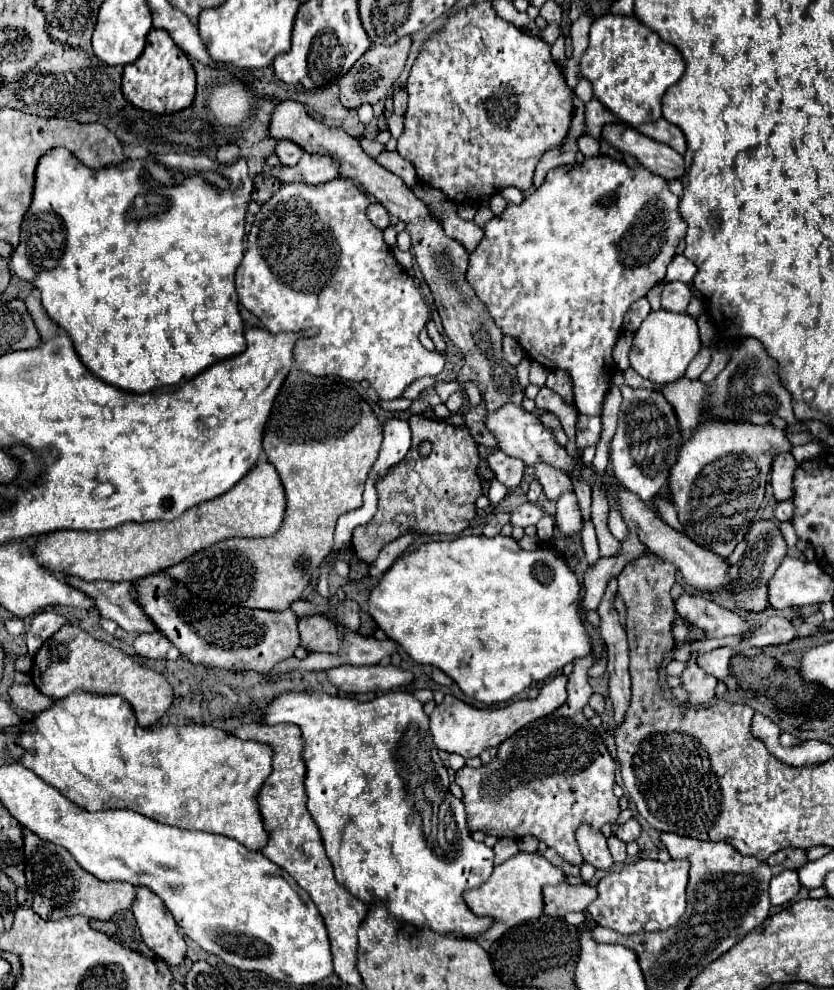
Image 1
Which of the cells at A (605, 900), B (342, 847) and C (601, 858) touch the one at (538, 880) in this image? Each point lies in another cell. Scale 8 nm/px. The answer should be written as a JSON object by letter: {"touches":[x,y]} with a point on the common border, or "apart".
{"A":"apart","B":{"touches":[475,913]},"C":"apart"}

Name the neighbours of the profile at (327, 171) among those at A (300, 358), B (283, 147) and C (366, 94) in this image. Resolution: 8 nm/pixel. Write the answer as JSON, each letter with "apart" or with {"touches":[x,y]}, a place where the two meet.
{"A":{"touches":[310,184]},"B":{"touches":[295,164]},"C":"apart"}

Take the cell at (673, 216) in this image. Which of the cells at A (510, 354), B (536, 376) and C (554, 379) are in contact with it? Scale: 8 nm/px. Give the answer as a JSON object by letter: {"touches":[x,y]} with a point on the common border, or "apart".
{"A":{"touches":[517,341]},"B":{"touches":[540,364]},"C":{"touches":[570,380]}}

